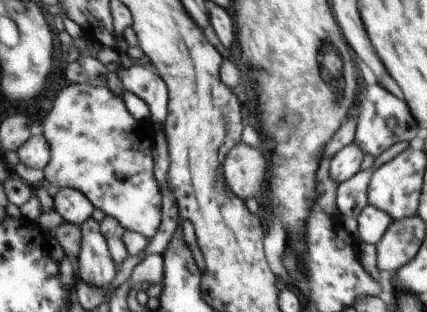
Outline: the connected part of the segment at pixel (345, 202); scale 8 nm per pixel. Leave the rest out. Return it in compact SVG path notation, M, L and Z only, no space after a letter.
M372 167L359 170L356 175L340 182L336 189L336 208L345 218L356 219L364 206L367 206L367 188L374 172Z

